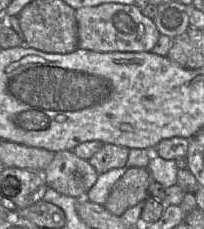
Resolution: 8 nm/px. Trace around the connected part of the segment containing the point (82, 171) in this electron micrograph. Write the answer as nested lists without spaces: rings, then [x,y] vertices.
[[[72,150],[55,152],[42,174],[48,187],[77,199],[85,199],[99,176],[87,160],[77,157]]]

